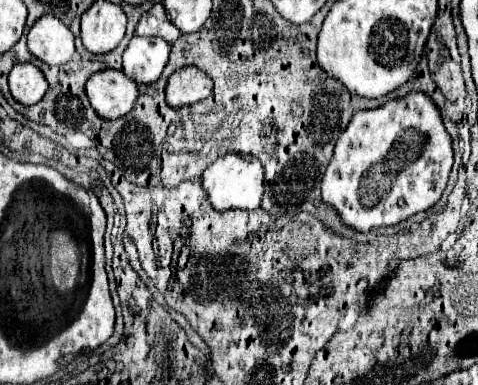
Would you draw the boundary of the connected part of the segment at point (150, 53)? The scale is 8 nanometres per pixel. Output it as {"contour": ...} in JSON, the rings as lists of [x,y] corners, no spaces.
{"contour":[[[134,35],[124,51],[124,73],[138,85],[152,85],[168,63],[170,45],[164,39]]]}

